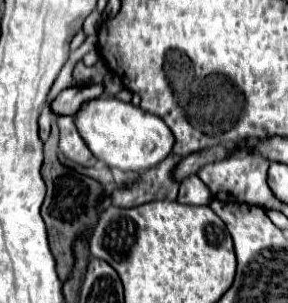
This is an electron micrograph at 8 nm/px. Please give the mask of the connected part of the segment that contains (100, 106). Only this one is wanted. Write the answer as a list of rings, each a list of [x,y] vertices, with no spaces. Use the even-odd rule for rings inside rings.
[[[100,95],[90,103],[84,103],[74,115],[74,123],[92,155],[104,161],[108,167],[118,167],[122,171],[140,173],[150,169],[166,159],[174,145],[174,137],[162,119],[142,111],[140,107],[134,107],[132,103],[124,103],[108,95]]]

